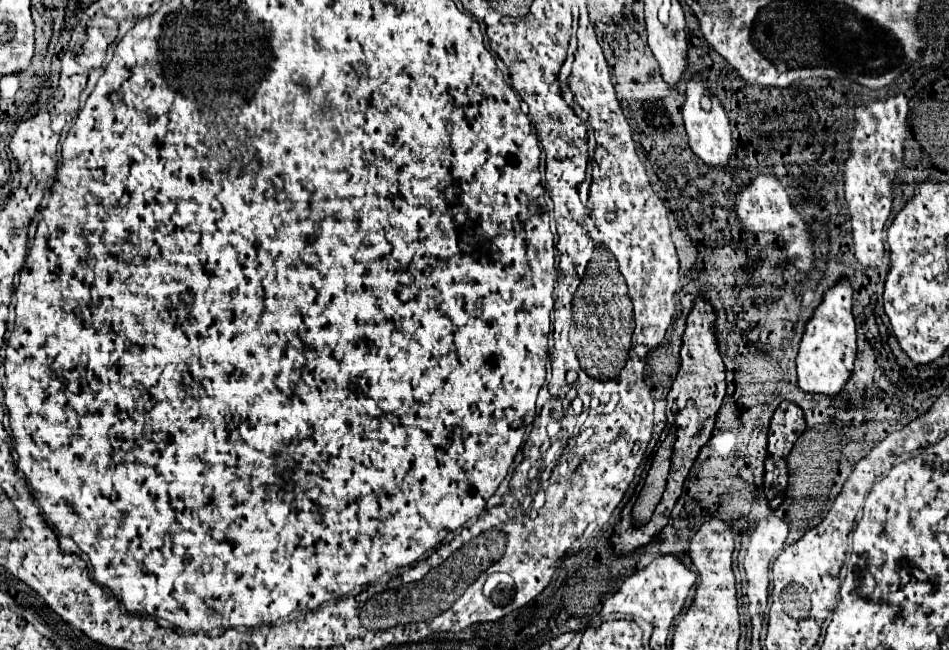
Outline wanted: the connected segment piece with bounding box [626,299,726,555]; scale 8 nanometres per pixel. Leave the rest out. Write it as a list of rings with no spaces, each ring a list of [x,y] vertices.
[[[700,299],[696,301],[690,317],[688,317],[688,327],[684,333],[684,345],[682,345],[682,367],[678,371],[678,377],[668,393],[668,415],[670,421],[668,425],[676,429],[676,441],[674,441],[674,453],[672,453],[672,467],[670,467],[670,475],[668,475],[668,485],[666,491],[662,495],[662,501],[658,503],[652,519],[648,525],[640,527],[638,531],[632,531],[632,539],[626,537],[626,555],[634,553],[636,549],[652,543],[656,539],[656,535],[662,531],[662,527],[668,525],[668,517],[670,511],[674,507],[674,503],[678,501],[682,487],[684,487],[684,479],[688,477],[694,459],[698,457],[700,449],[706,445],[706,441],[712,437],[712,429],[714,429],[714,421],[716,421],[716,413],[722,405],[722,399],[726,395],[726,383],[724,383],[724,363],[722,357],[718,353],[718,345],[716,345],[716,335],[714,335],[714,309],[710,303],[702,303]]]

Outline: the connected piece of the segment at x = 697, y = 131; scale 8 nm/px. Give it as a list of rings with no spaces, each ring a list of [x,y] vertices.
[[[696,75],[694,79],[686,81],[688,85],[688,93],[686,93],[686,103],[684,103],[684,125],[686,125],[686,133],[688,133],[688,145],[694,151],[696,157],[700,157],[708,167],[716,169],[726,169],[730,155],[732,155],[732,129],[730,129],[730,121],[720,105],[720,101],[716,97],[708,97],[708,109],[706,109],[706,95],[704,95],[704,83],[702,79]]]

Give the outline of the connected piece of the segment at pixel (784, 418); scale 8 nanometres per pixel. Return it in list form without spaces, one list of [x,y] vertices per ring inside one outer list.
[[[790,401],[780,403],[768,429],[768,453],[778,459],[788,457],[788,453],[792,451],[796,439],[802,435],[804,429],[806,421],[802,409]]]

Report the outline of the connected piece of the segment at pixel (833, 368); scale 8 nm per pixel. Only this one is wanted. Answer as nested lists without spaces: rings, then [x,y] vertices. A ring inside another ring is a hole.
[[[842,279],[836,283],[836,287],[826,291],[820,307],[814,311],[814,317],[806,325],[804,337],[800,341],[800,353],[796,359],[798,387],[804,393],[822,393],[834,397],[848,383],[854,371],[854,359],[856,359],[856,325],[852,315],[852,287],[846,279]]]

